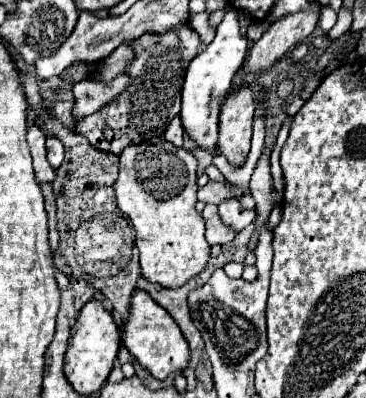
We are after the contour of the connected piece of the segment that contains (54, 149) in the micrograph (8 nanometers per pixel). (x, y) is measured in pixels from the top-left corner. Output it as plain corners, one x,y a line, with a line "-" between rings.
55,137
47,139
47,161
53,169
59,169
63,163
63,145

